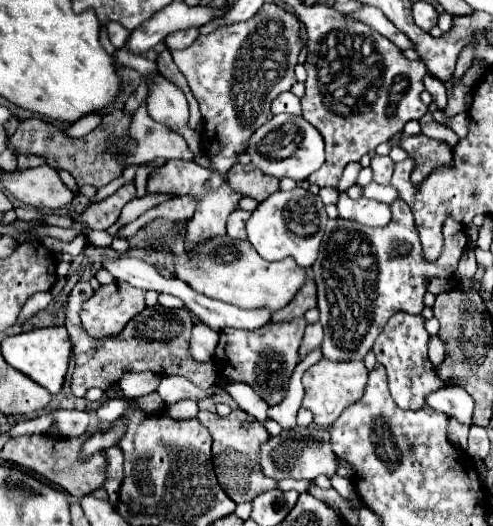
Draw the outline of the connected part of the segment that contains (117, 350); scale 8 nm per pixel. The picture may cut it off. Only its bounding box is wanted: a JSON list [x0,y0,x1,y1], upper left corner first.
[65,281,215,397]

